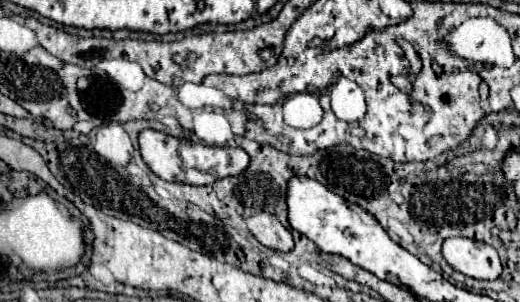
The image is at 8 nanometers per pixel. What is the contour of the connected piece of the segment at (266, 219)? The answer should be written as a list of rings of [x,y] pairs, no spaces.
[[[252,215],[246,219],[248,231],[268,249],[292,251],[292,233],[274,215]]]

